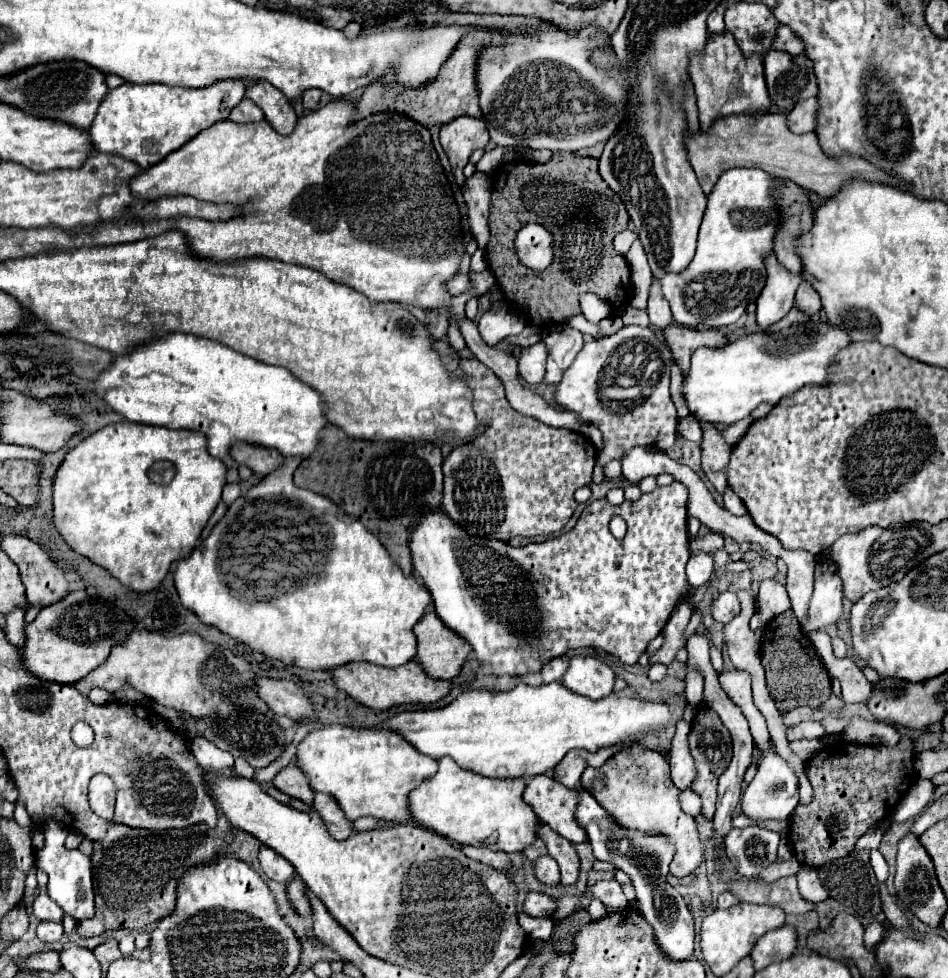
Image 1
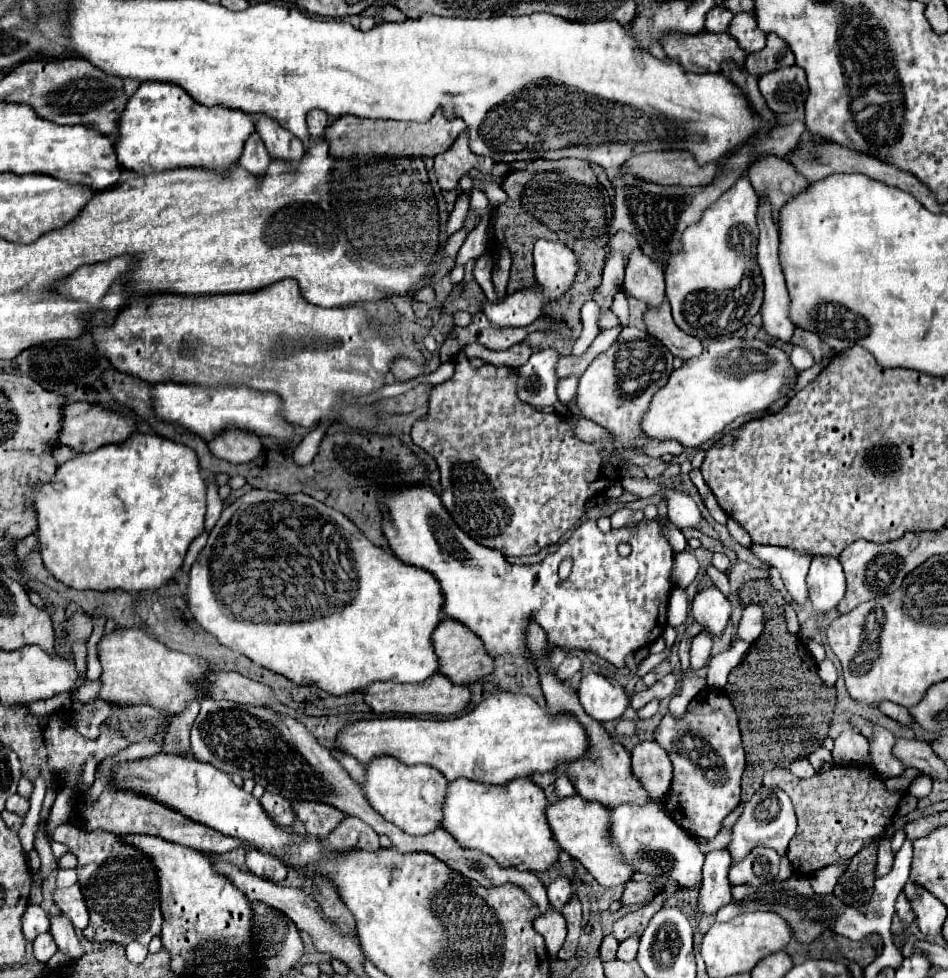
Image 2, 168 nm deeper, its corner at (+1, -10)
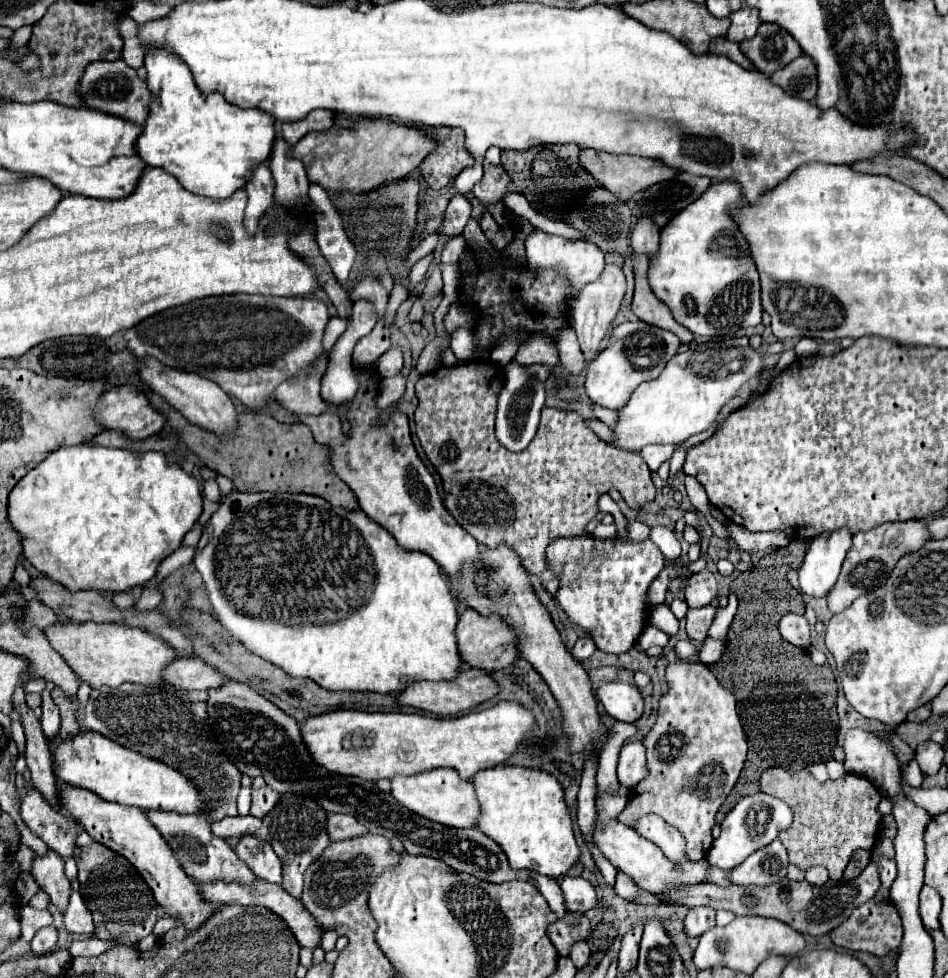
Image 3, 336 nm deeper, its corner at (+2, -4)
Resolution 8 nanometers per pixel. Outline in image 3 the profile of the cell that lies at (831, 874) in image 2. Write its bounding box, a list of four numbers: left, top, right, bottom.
[806,866,828,884]

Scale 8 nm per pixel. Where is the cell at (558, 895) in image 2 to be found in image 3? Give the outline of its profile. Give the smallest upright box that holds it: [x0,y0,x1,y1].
[558,876,598,912]

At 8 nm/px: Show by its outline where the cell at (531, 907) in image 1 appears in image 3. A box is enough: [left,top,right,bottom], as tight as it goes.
[548,912,590,956]

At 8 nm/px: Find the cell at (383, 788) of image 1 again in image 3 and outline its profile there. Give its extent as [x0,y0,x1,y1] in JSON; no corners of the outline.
[390,768,480,828]

